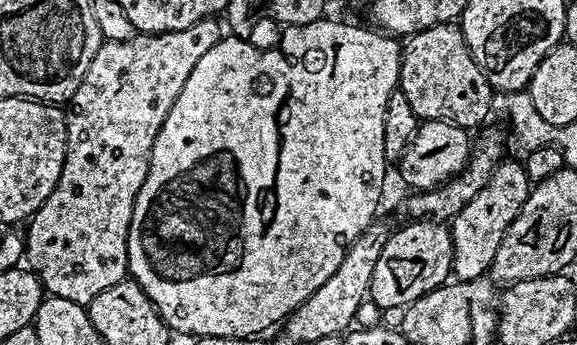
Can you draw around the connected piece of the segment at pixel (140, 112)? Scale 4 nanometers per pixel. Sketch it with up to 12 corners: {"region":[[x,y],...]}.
{"region":[[217,17],[103,41],[24,230],[47,295],[127,277],[152,144]]}

